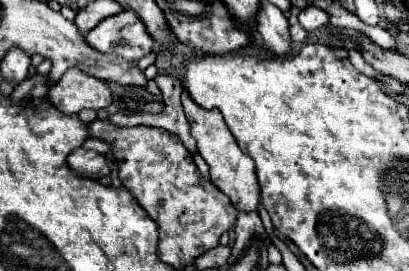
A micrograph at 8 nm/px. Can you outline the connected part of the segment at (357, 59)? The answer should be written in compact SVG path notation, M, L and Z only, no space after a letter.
M351 49L351 51L349 51L349 61L351 61L363 75L369 75L369 77L373 77L373 79L379 77L379 73L377 73L377 71L363 59L363 55L357 53L357 49Z

